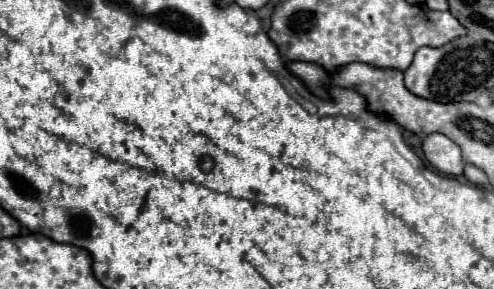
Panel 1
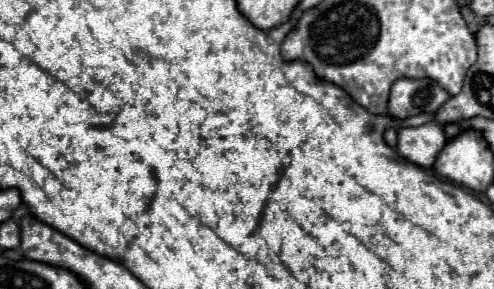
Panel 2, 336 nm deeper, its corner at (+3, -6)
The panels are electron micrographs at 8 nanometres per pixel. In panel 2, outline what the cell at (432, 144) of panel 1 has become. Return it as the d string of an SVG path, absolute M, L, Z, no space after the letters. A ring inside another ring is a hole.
M427 122L421 126L403 126L397 128L397 152L411 164L419 164L421 168L431 168L437 154L445 146L447 138L443 126L437 122Z

